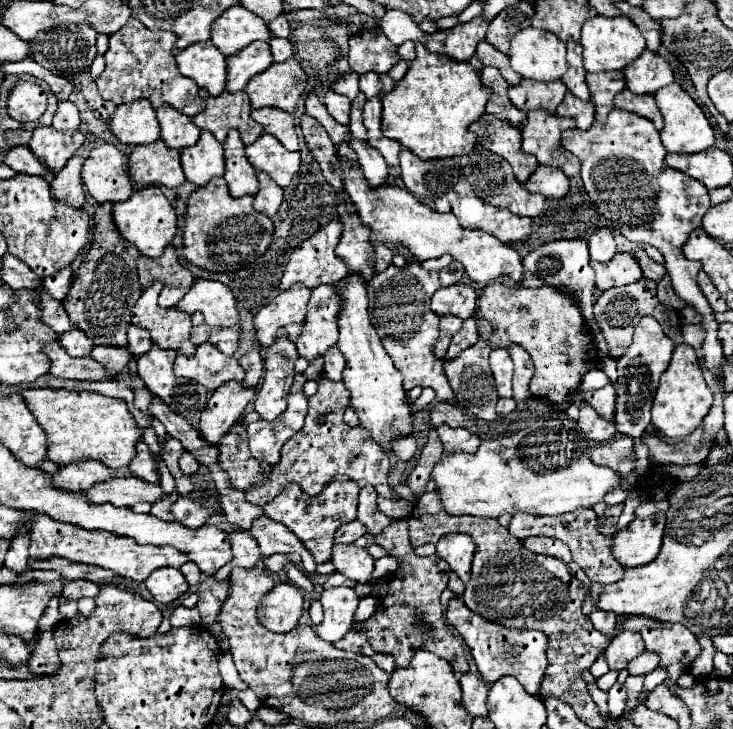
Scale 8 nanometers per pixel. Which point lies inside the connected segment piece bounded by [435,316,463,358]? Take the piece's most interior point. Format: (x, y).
(449, 325)

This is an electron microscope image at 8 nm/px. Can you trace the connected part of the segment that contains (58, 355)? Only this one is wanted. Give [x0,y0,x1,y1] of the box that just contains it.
[43,342,117,380]

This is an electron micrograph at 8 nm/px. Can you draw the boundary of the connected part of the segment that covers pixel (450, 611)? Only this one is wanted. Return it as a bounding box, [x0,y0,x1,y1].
[445,596,547,696]

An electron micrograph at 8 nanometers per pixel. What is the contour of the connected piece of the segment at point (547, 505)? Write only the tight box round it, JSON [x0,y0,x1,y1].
[433,418,621,518]

